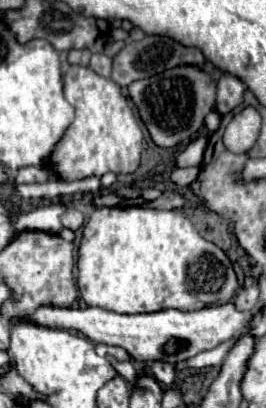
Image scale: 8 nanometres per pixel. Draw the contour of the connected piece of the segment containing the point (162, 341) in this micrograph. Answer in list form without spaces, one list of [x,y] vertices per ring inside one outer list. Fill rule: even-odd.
[[[232,303],[226,305],[212,305],[200,311],[176,311],[164,309],[156,313],[142,313],[142,315],[120,315],[100,307],[88,309],[56,309],[56,307],[40,307],[32,315],[26,315],[38,325],[48,327],[62,327],[62,329],[76,329],[84,333],[94,343],[118,345],[124,347],[132,359],[136,361],[168,361],[180,363],[194,357],[200,351],[214,349],[216,345],[228,341],[234,333],[248,325],[248,313],[238,311]]]

